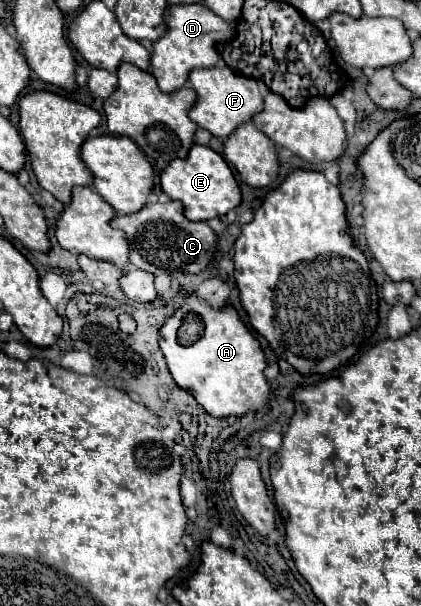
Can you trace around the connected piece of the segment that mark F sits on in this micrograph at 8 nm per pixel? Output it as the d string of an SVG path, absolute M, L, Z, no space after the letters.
M217 66L217 68L203 68L193 70L189 82L193 84L197 92L197 102L189 112L189 118L199 126L209 130L215 138L225 140L237 126L249 122L257 112L263 108L263 96L261 84L253 78L235 74L229 66Z

